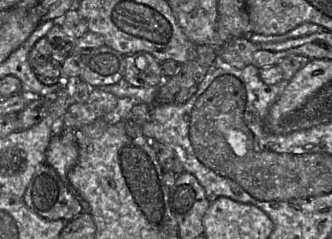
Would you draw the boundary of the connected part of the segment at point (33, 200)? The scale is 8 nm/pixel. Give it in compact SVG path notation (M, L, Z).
M46 162L34 173L23 201L32 211L47 220L61 219L68 222L83 212L78 198Z

